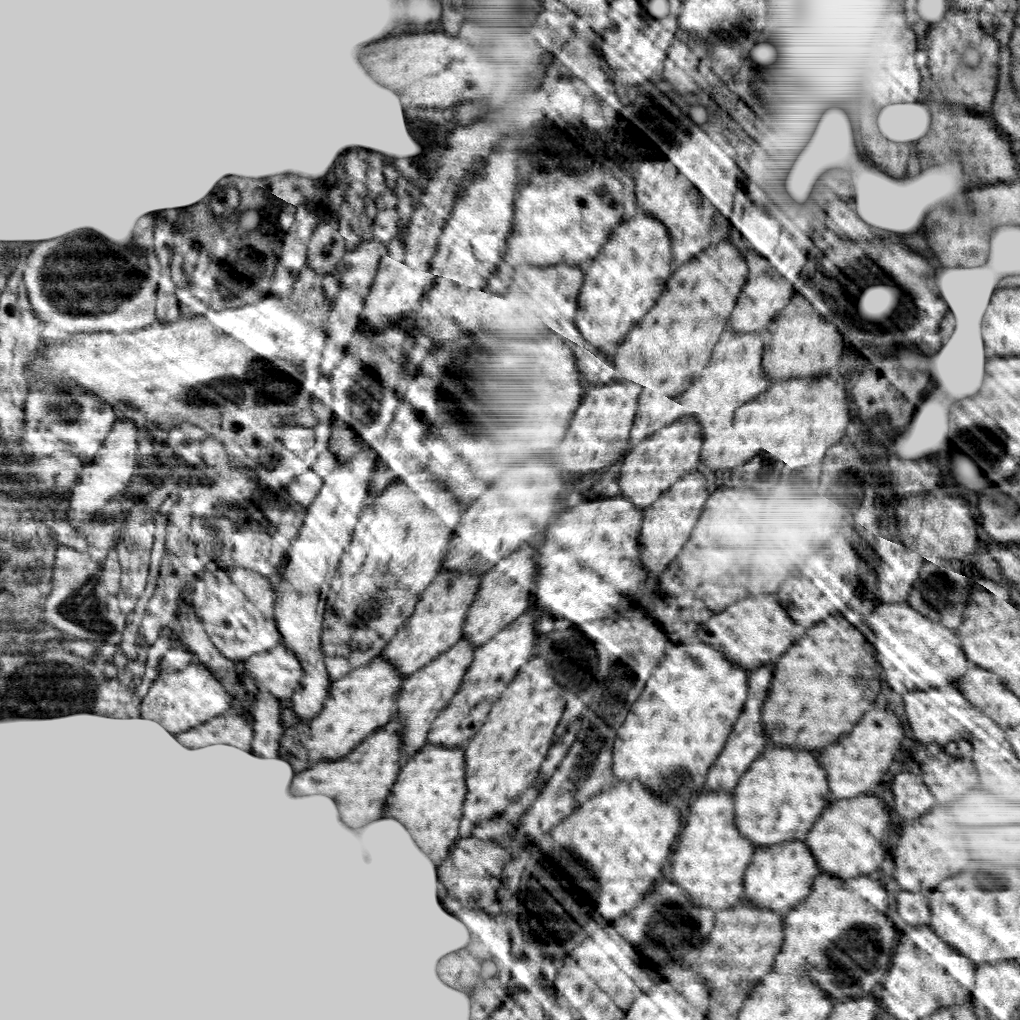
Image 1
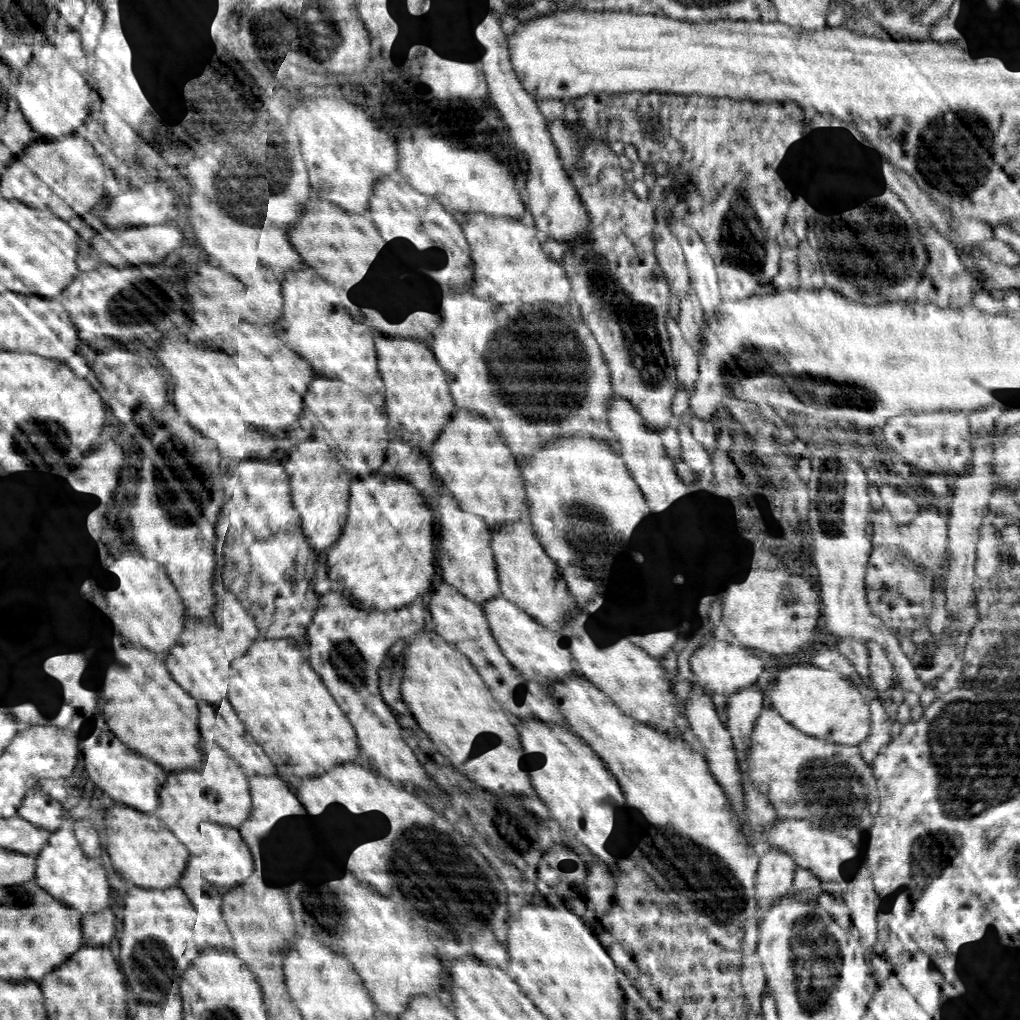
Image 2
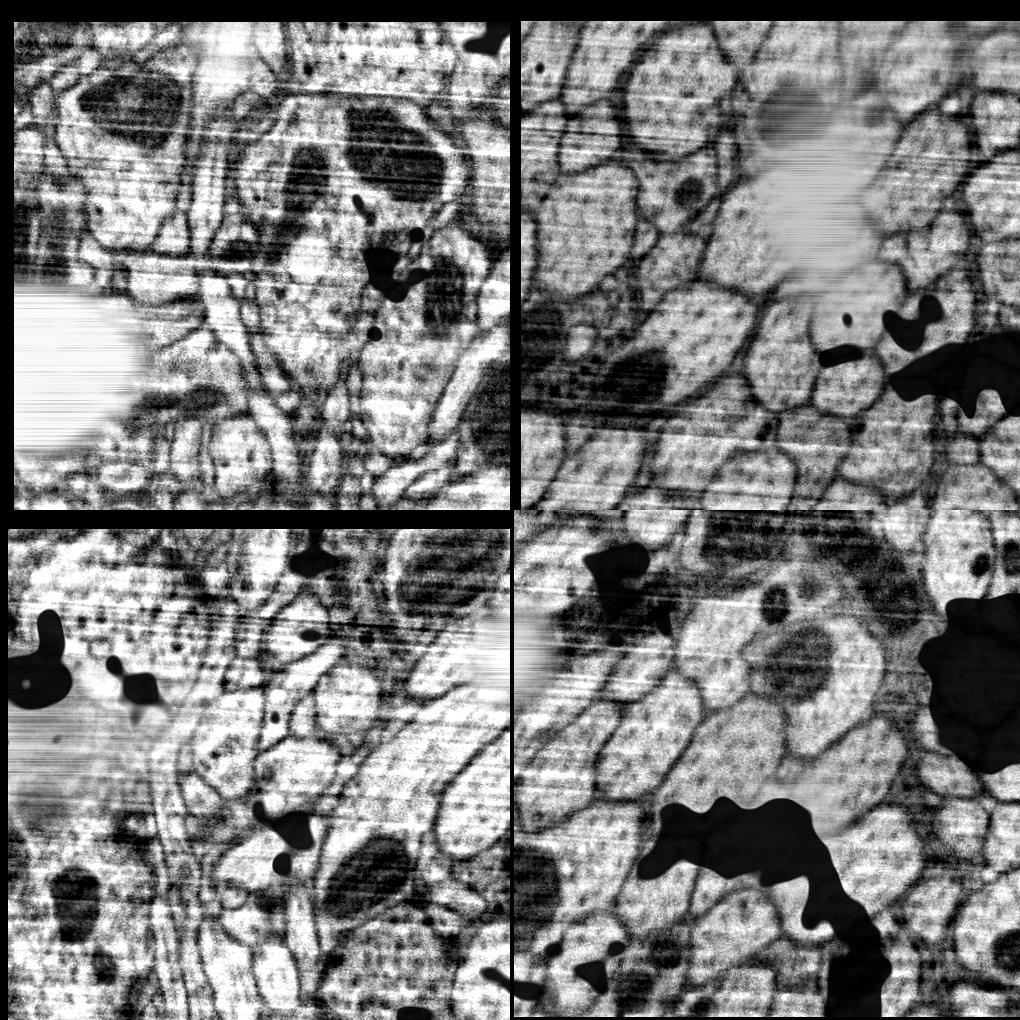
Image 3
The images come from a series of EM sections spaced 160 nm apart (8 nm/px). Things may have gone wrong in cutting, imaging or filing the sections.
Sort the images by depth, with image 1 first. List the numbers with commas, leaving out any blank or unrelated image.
1, 2, 3

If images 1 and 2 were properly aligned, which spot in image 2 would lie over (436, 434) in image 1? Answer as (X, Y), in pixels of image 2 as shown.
(583, 412)

